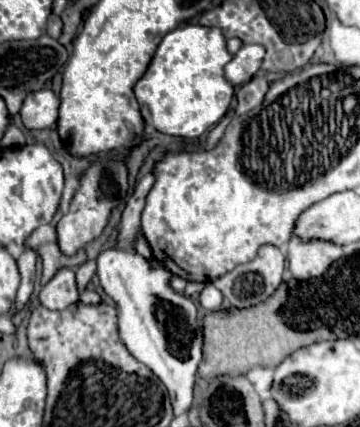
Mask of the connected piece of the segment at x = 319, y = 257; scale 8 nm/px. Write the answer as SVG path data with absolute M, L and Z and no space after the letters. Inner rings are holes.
M293 237L287 249L289 269L295 279L321 277L329 269L329 265L341 257L341 253L341 247L331 241L303 241L301 237Z

